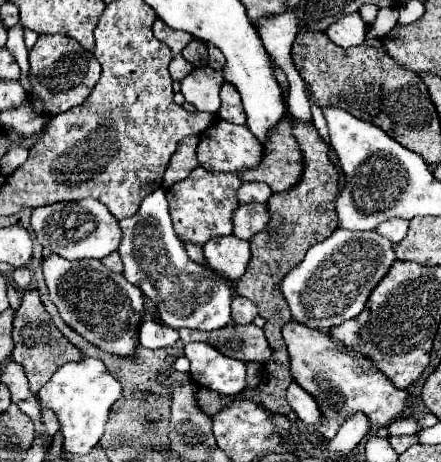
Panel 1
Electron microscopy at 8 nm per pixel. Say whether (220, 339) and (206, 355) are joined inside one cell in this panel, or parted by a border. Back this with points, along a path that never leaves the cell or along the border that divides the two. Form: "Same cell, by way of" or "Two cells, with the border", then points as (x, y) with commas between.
Two cells, with the border (185, 345), (189, 345), (192, 342), (208, 343), (224, 356), (243, 360), (246, 363)

